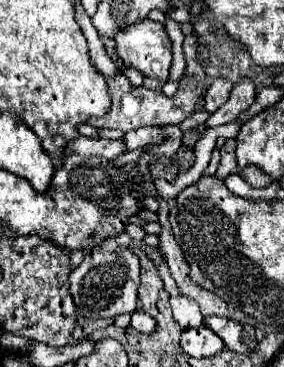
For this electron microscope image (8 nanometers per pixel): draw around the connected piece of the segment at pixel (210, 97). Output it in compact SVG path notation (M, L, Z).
M216 77L204 95L204 109L208 113L214 113L222 103L228 101L230 91L232 91L232 83L222 77Z

